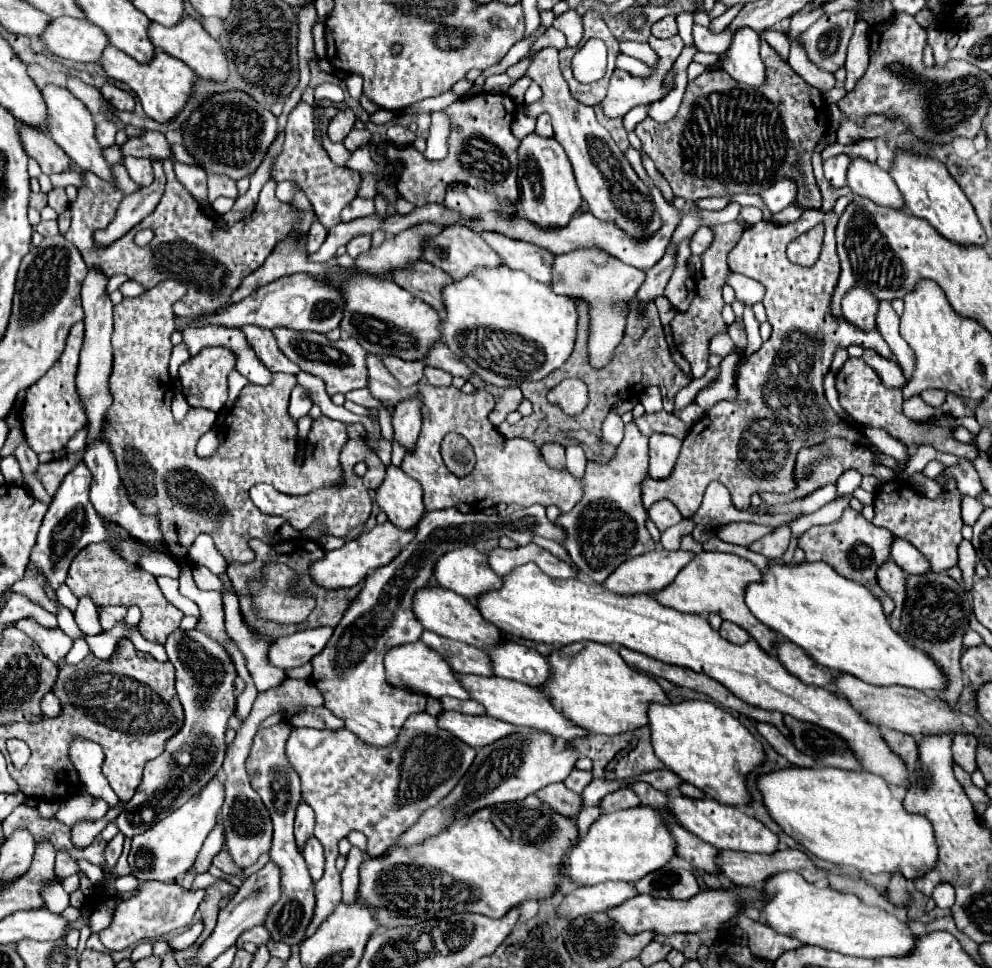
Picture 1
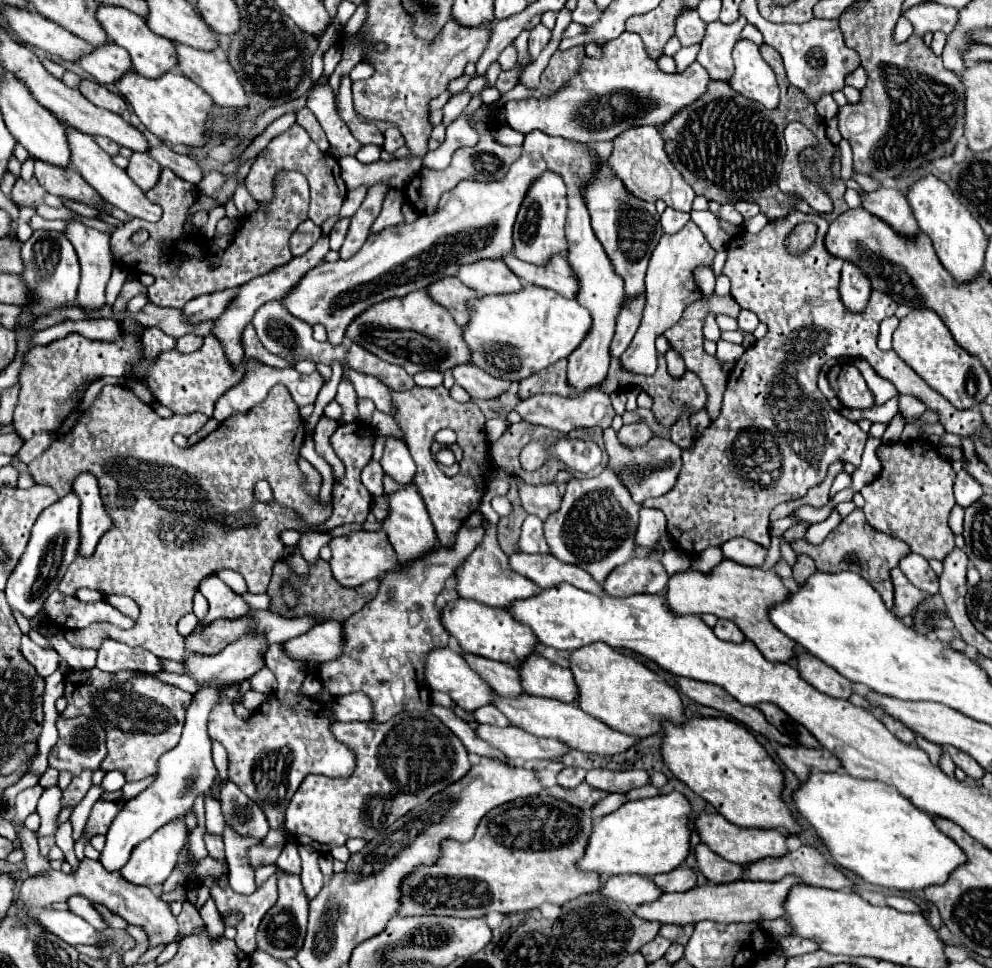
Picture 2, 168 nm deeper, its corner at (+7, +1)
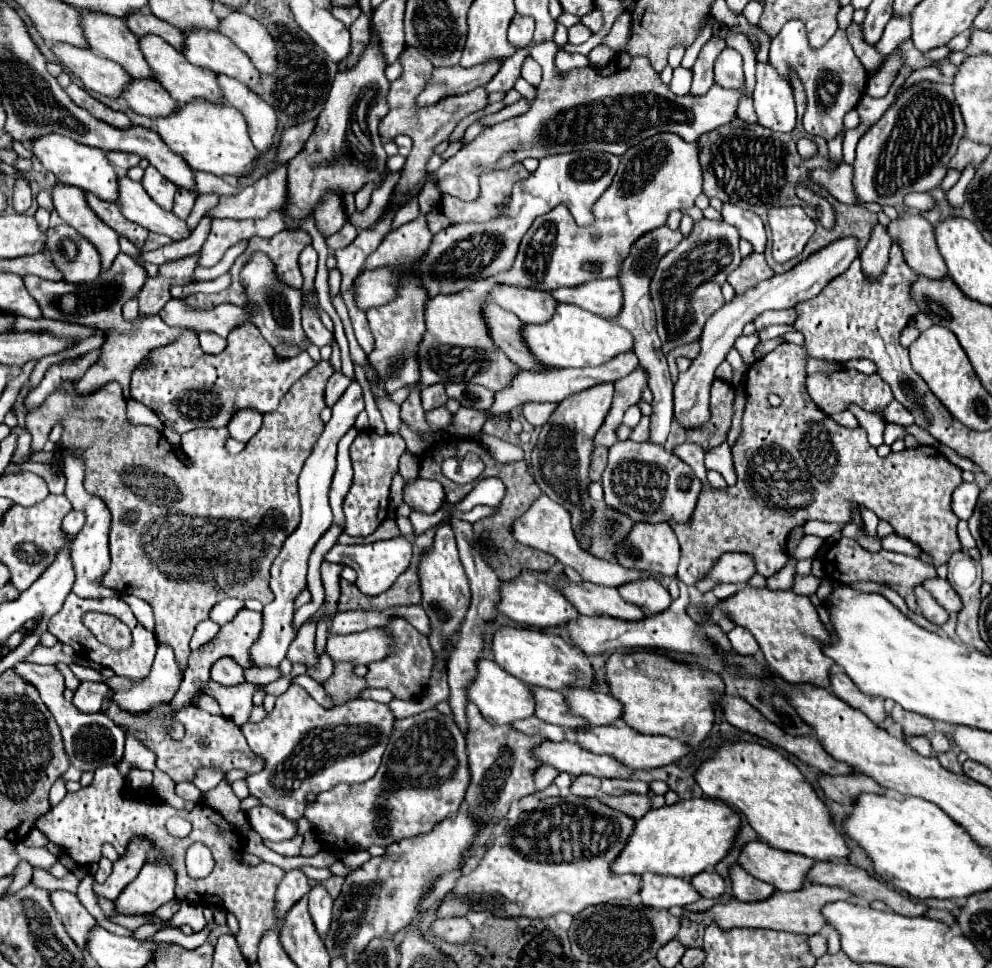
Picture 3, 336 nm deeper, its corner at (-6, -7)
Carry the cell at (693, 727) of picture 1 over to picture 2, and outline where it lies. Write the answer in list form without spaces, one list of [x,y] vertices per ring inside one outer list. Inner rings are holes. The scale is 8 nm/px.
[[[691,718],[683,726],[665,722],[663,760],[697,796],[705,798],[729,822],[743,828],[801,834],[803,826],[781,800],[785,776],[767,750],[741,724],[725,718]]]

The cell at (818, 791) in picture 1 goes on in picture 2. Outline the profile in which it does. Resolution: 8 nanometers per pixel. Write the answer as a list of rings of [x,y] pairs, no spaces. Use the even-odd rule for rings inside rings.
[[[811,774],[807,782],[793,796],[799,814],[817,830],[829,848],[835,864],[855,872],[865,882],[895,888],[895,890],[923,890],[927,886],[947,882],[949,874],[965,862],[965,852],[941,830],[935,828],[931,814],[917,808],[911,800],[901,796],[893,786],[875,780],[859,780],[849,774]]]

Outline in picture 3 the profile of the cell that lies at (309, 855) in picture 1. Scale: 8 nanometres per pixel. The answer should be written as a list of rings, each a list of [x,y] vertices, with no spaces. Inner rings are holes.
[[[316,884],[310,894],[310,916],[314,920],[314,926],[318,930],[320,936],[326,936],[328,928],[330,928],[330,918],[332,918],[332,896],[326,892],[326,888],[322,884]]]

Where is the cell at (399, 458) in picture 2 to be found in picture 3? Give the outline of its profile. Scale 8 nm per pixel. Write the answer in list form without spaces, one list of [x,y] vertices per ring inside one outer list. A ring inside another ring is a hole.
[[[416,478],[412,482],[404,484],[404,502],[418,512],[426,512],[426,514],[434,514],[436,510],[440,510],[442,502],[444,502],[444,488],[442,484],[434,482],[434,480],[422,480]]]

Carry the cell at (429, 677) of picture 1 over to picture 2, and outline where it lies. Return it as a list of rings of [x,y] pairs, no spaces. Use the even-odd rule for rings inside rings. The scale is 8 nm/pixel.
[[[437,648],[437,650],[429,652],[427,664],[425,664],[425,682],[429,684],[431,690],[449,694],[451,700],[455,704],[459,704],[461,708],[465,708],[467,712],[473,712],[473,710],[481,708],[481,706],[487,706],[495,698],[493,688],[465,662],[463,652],[453,652],[449,648]]]

